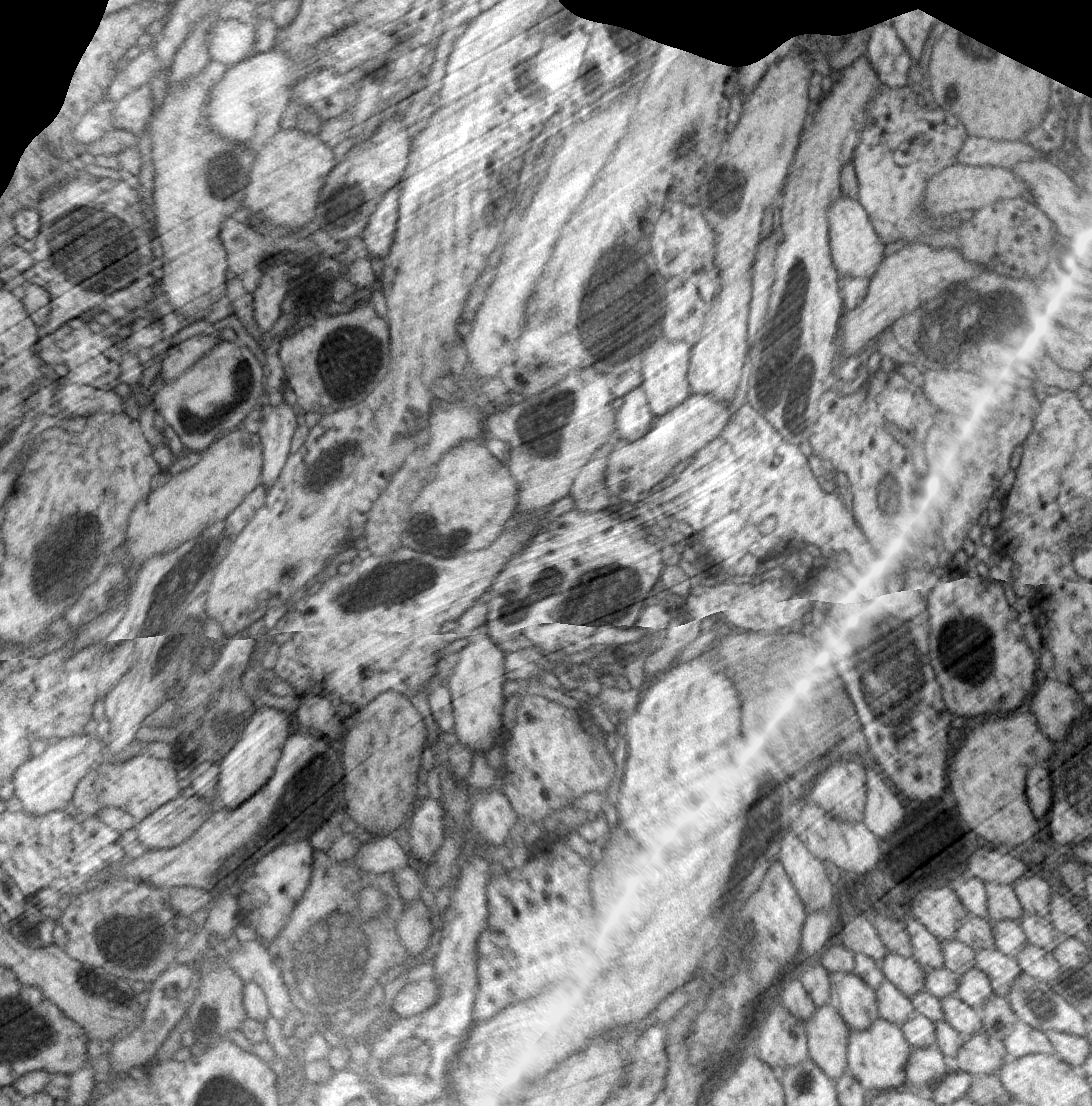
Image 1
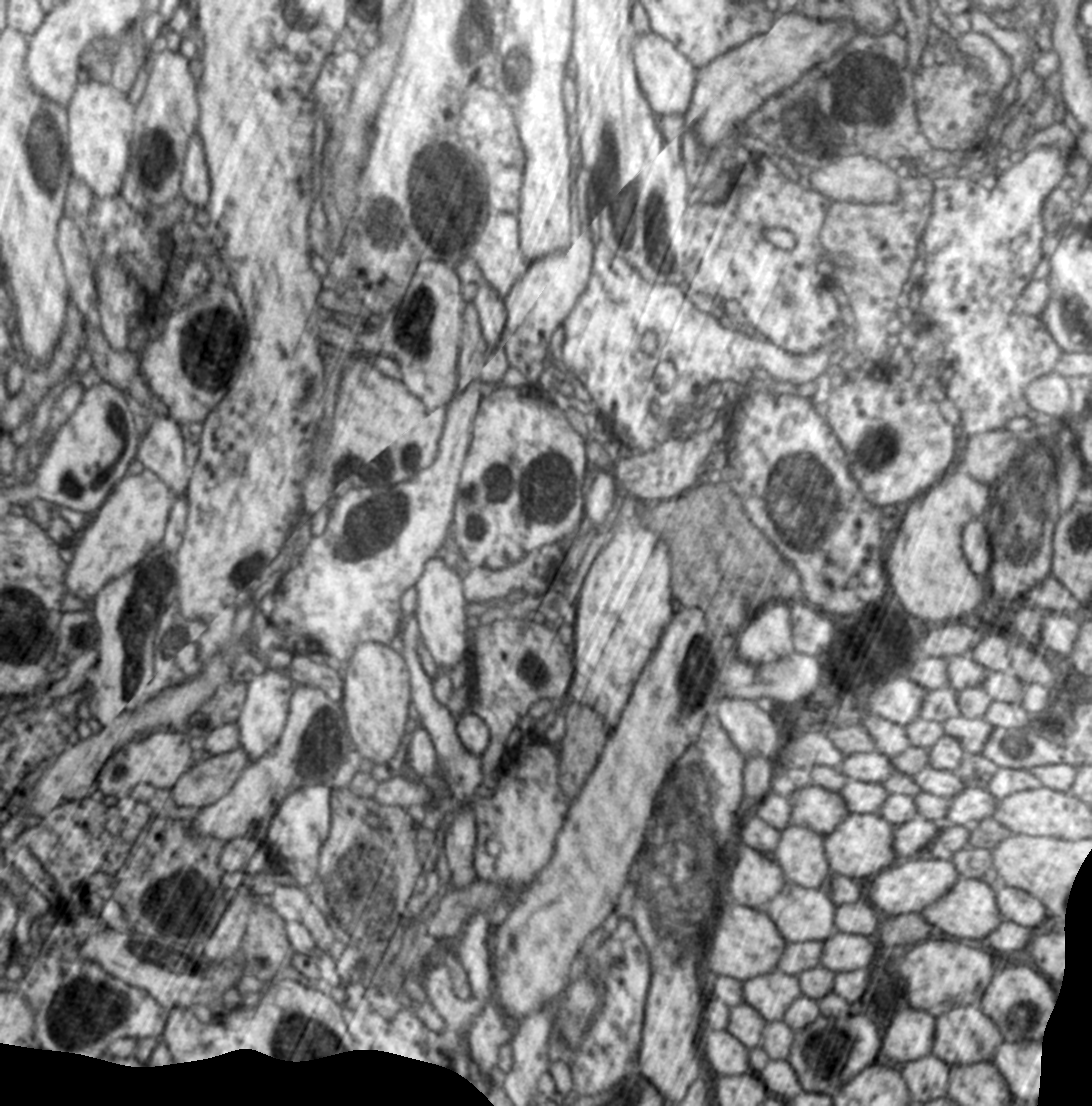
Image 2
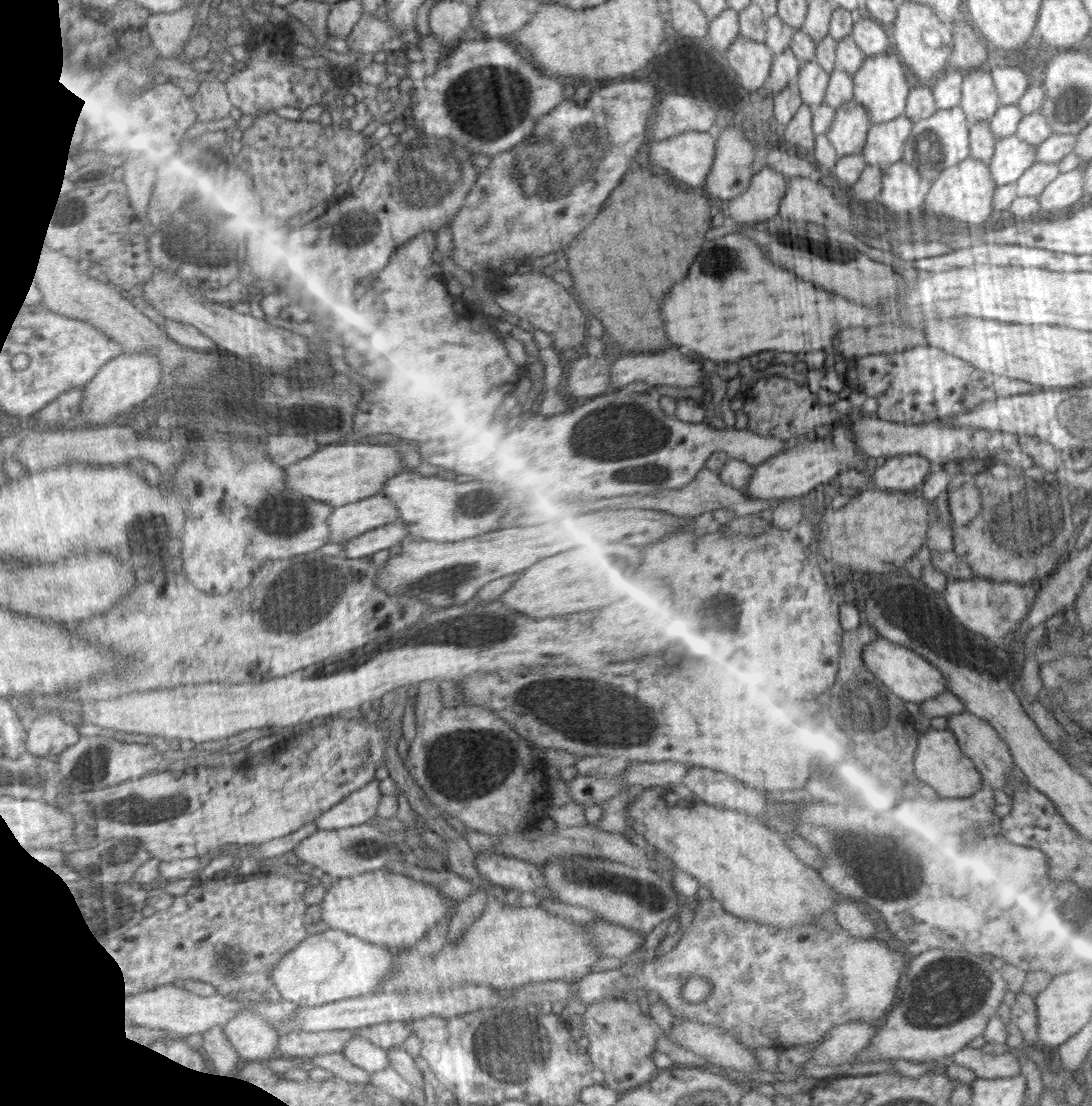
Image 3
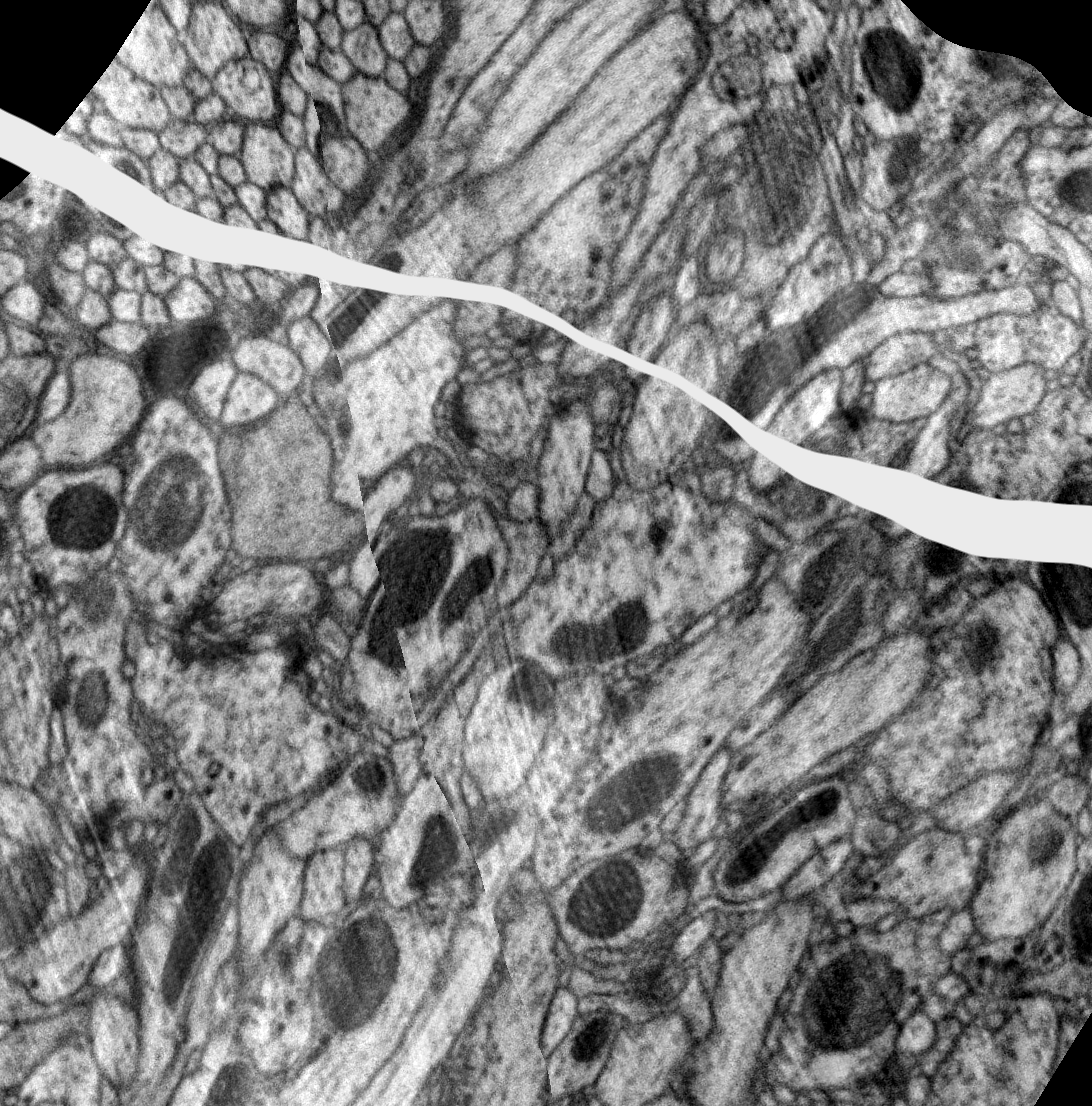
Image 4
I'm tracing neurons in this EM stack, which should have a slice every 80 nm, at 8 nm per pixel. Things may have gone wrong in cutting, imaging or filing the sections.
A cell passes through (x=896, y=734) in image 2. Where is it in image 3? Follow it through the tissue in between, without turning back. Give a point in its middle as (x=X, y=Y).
(x=784, y=67)

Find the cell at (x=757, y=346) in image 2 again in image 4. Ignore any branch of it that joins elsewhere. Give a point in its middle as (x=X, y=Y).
(x=253, y=716)

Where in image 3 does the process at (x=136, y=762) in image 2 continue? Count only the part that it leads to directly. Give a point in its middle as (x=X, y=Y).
(x=941, y=763)

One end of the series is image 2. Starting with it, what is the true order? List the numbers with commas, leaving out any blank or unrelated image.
2, 1, 4, 3

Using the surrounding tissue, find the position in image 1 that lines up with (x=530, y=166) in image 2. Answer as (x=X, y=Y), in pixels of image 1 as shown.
(x=713, y=296)

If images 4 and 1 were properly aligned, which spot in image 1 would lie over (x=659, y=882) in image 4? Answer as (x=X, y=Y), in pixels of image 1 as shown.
(x=302, y=379)

